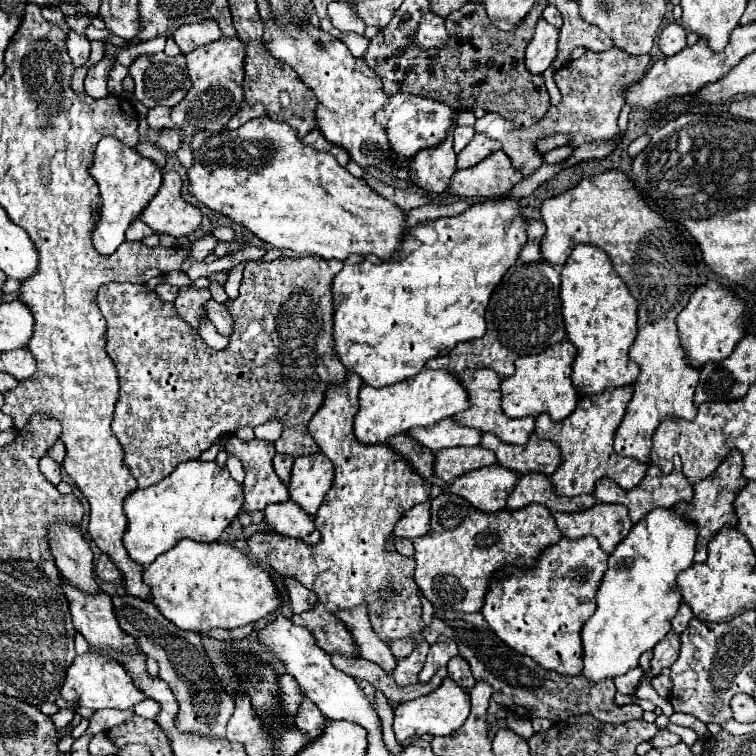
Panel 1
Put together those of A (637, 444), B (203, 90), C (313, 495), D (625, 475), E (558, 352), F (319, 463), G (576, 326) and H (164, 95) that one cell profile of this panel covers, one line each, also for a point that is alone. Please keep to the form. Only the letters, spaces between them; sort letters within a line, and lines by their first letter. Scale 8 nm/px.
A
B
C F
D
E
G
H

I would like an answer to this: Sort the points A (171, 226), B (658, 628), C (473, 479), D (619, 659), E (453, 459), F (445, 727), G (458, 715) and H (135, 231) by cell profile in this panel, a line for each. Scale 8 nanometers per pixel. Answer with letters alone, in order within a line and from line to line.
A
B D
C
E
F G
H

